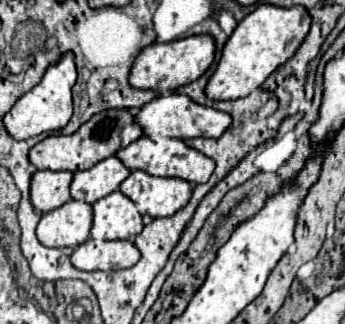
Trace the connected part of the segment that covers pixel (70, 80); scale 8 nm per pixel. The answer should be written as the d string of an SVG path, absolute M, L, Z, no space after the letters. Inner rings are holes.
M68 52L60 62L50 66L42 78L42 82L26 92L14 106L12 110L4 116L4 126L6 130L16 138L24 140L30 136L38 136L42 132L52 132L52 130L62 130L68 120L72 118L72 86L76 82L76 64L74 56Z

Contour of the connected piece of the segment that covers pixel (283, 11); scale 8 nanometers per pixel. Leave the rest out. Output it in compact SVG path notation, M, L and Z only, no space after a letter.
M260 4L244 20L238 22L236 30L228 38L218 68L208 80L206 94L212 100L236 100L244 98L264 84L264 80L282 64L286 64L296 50L302 46L310 32L312 16L304 6L280 8L272 4Z

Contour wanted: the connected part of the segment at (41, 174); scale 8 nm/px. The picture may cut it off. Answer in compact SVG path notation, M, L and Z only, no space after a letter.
M38 170L32 176L30 184L30 200L34 208L42 214L60 208L66 204L70 196L70 182L72 182L72 172L52 172L52 170Z

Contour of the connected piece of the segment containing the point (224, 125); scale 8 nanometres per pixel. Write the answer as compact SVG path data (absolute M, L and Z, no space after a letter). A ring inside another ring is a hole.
M164 94L154 98L152 102L148 102L136 116L136 122L144 128L144 134L152 140L160 140L160 138L196 138L196 136L204 136L204 138L220 138L232 124L232 118L226 112L214 110L210 106L202 106L196 104L190 96L186 94Z

